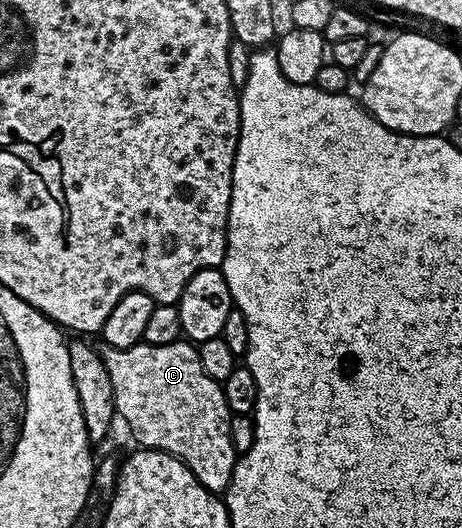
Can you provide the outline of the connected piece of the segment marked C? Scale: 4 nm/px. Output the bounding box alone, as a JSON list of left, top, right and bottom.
[103,340,238,490]

